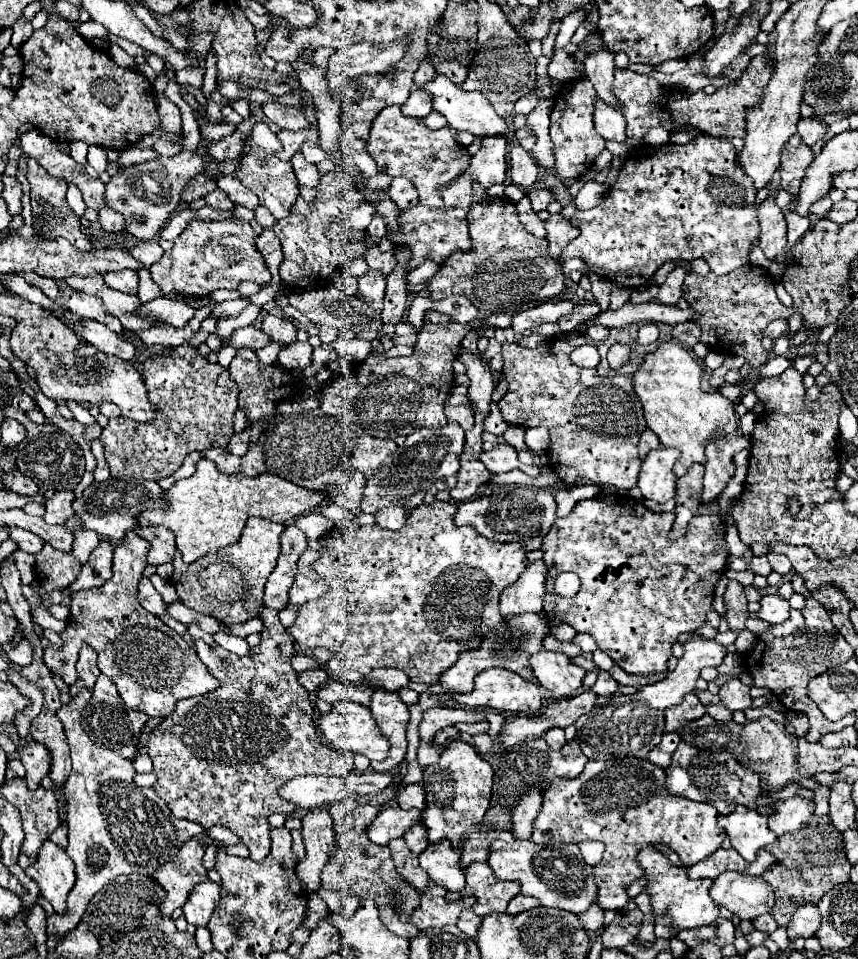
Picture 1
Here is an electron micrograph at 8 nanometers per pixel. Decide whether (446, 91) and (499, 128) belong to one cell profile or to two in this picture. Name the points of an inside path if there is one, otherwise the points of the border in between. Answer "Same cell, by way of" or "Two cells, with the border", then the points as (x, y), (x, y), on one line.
Same cell, by way of (473, 111)

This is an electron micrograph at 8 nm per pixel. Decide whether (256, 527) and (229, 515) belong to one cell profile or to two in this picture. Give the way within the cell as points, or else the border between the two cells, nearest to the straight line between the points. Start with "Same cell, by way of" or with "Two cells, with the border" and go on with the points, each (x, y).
Two cells, with the border (198, 560), (209, 552), (219, 551), (221, 548), (237, 542), (245, 529), (247, 520), (254, 515), (287, 524)

